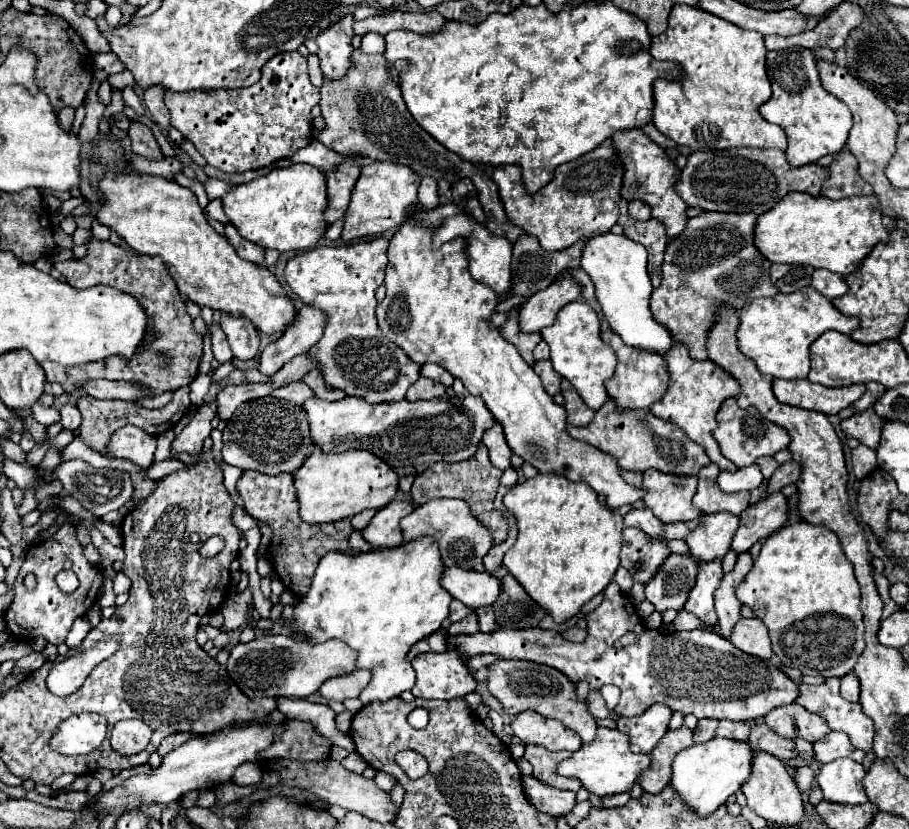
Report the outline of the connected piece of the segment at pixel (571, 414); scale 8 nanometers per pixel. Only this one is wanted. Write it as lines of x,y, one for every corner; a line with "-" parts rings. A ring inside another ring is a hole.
563,378
561,382
561,394
565,396
565,410
567,410
567,422
571,426
587,426
593,420
593,410
577,396
573,386

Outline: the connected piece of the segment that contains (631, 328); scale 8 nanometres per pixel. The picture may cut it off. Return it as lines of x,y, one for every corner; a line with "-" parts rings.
597,234
591,236
581,254
581,268
589,274
595,296
601,304
601,312
607,318
613,332
617,332
627,346
651,350
657,354
665,354
673,338
669,330
657,324
649,312
649,296
651,296
651,280
647,274
647,250
645,246
615,234

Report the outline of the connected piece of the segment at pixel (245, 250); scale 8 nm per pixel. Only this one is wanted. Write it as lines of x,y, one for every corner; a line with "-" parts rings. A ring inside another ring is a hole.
231,224
225,226
225,236
227,236
227,240
233,244
233,248
237,250
237,254
239,254
243,260
253,262
253,264
257,264
257,266
263,266
263,264
265,264
265,248
261,248
261,246
249,242
249,240
245,240
245,238
241,238
239,232
237,232

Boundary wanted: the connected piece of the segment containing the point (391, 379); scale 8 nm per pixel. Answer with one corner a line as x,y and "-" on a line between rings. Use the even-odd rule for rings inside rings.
387,238
363,240
357,244
343,244
343,246
319,246
293,256
285,266
285,280
287,286
293,290
293,294
303,304
319,308
327,316
327,326
323,330
321,340
309,350
309,356
315,360
323,380
331,388
343,390
345,396
363,398
369,404
403,400
407,388
419,378
419,364
411,362
401,348
397,348
391,340
383,336
375,318
375,306
377,306
375,290
383,284
385,278
387,246
389,246

